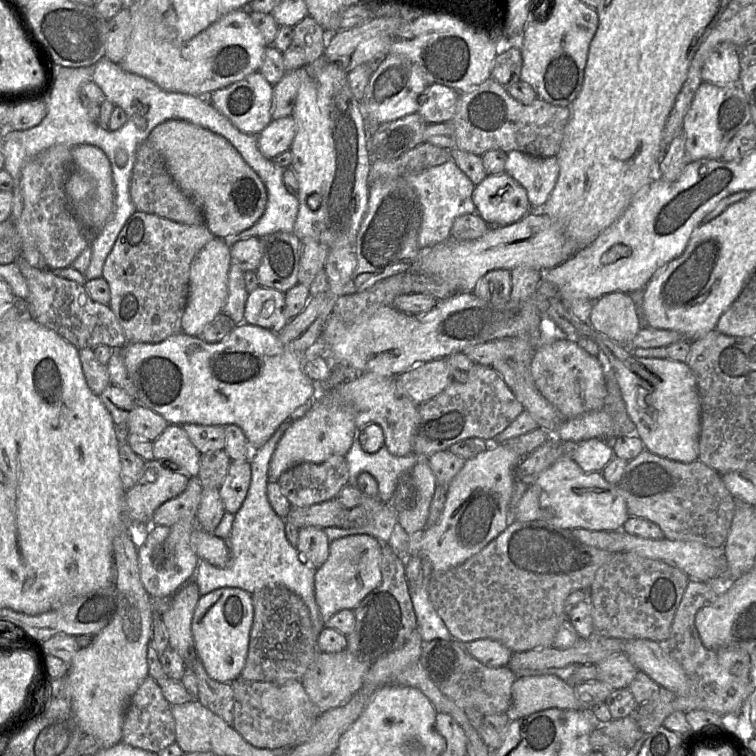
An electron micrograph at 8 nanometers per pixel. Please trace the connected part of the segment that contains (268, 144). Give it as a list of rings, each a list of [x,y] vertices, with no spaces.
[[[292,115],[272,120],[257,135],[260,152],[269,159],[290,150],[296,134],[296,121]]]

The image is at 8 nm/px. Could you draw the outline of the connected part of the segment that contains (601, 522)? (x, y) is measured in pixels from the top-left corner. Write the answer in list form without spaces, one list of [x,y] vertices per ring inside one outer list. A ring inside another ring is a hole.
[[[569,454],[561,456],[544,470],[510,510],[511,522],[544,521],[556,528],[569,530],[622,530],[629,517],[617,486],[609,484],[600,472],[584,471]]]

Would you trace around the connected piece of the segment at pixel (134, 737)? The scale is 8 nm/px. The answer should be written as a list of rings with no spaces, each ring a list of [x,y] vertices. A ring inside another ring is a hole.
[[[150,676],[145,678],[129,701],[122,726],[121,742],[155,753],[175,743],[172,705],[163,697],[159,685]]]

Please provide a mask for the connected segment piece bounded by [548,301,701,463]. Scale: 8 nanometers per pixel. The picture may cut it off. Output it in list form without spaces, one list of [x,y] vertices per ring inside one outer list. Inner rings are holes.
[[[556,301],[555,303],[552,304],[552,306],[549,308],[548,315],[549,315],[550,319],[559,328],[561,328],[562,331],[567,335],[568,339],[573,339],[574,337],[576,337],[576,334],[577,334],[577,337],[580,337],[580,336],[590,337],[596,341],[596,343],[598,344],[598,346],[603,354],[603,359],[604,359],[605,365],[607,366],[606,367],[607,370],[612,370],[614,372],[614,375],[616,376],[622,398],[626,404],[627,413],[628,413],[630,419],[636,425],[636,428],[639,433],[639,437],[641,438],[641,440],[644,444],[644,447],[646,448],[647,451],[649,451],[655,455],[658,455],[658,456],[661,456],[661,457],[664,457],[664,458],[667,458],[670,460],[682,462],[682,463],[690,463],[690,462],[694,462],[698,459],[699,436],[700,436],[700,428],[701,428],[701,400],[700,400],[699,393],[698,393],[696,378],[686,362],[674,361],[669,358],[662,359],[662,358],[638,357],[638,356],[634,355],[634,353],[631,352],[631,350],[629,350],[626,346],[623,346],[623,345],[617,343],[616,341],[609,338],[606,334],[600,333],[599,331],[595,330],[592,326],[590,326],[589,323],[580,322],[559,301]]]

